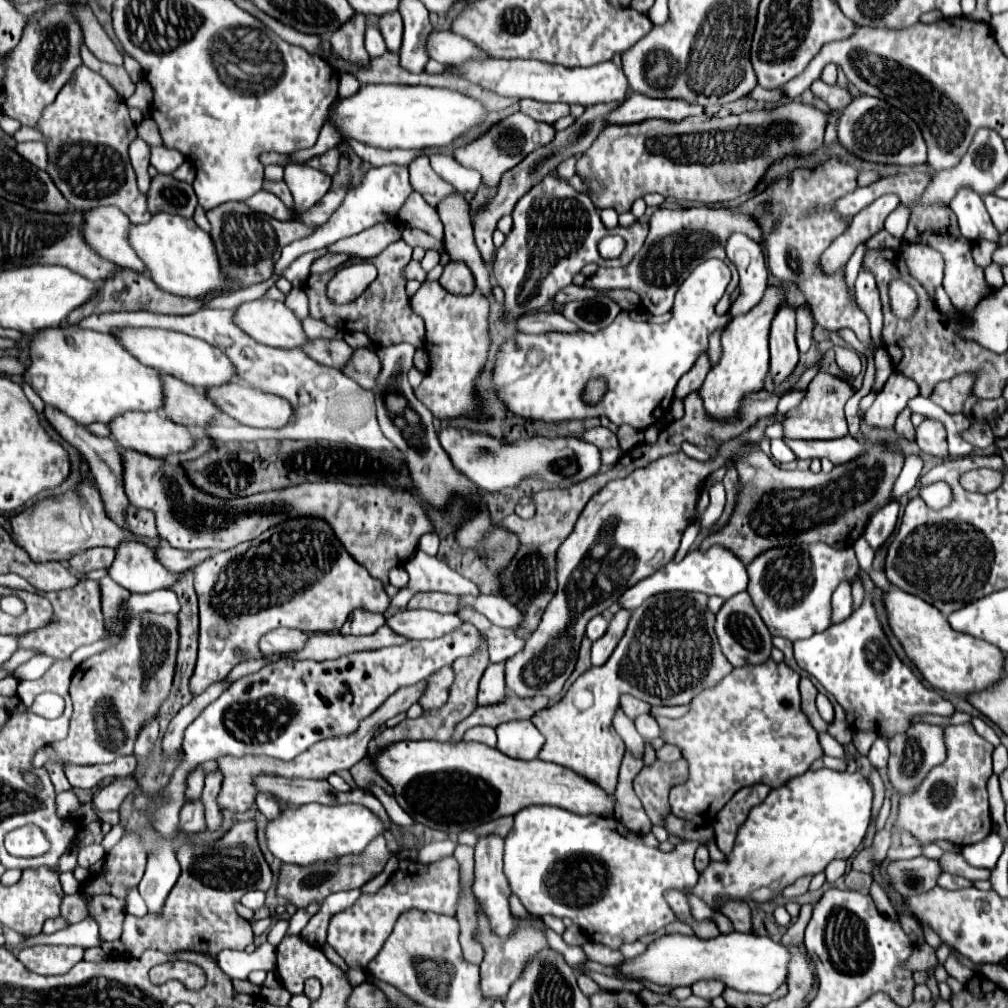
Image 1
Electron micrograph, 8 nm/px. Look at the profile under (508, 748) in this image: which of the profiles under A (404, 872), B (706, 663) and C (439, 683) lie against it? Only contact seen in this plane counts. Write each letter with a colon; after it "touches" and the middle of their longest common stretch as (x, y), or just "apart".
A: apart
B: touches (540, 733)
C: apart

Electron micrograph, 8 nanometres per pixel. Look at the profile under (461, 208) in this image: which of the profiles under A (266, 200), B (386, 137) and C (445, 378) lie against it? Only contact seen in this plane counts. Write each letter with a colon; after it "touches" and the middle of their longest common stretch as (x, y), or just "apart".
A: apart
B: apart
C: touches (481, 292)

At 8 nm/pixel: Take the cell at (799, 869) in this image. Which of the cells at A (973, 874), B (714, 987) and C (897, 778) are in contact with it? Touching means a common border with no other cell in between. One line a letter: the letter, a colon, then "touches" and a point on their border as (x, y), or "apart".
A: apart
B: apart
C: apart

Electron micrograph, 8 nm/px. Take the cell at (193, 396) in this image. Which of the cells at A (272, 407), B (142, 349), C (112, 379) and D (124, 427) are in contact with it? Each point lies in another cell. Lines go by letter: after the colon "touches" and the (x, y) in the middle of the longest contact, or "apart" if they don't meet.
A: touches (211, 399)
B: touches (182, 381)
C: touches (162, 392)
D: touches (172, 420)

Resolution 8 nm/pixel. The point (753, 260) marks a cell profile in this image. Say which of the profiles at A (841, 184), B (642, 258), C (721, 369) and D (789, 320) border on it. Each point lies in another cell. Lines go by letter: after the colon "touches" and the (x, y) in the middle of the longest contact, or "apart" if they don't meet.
A: touches (765, 257)
B: touches (731, 235)
C: touches (754, 306)
D: apart

